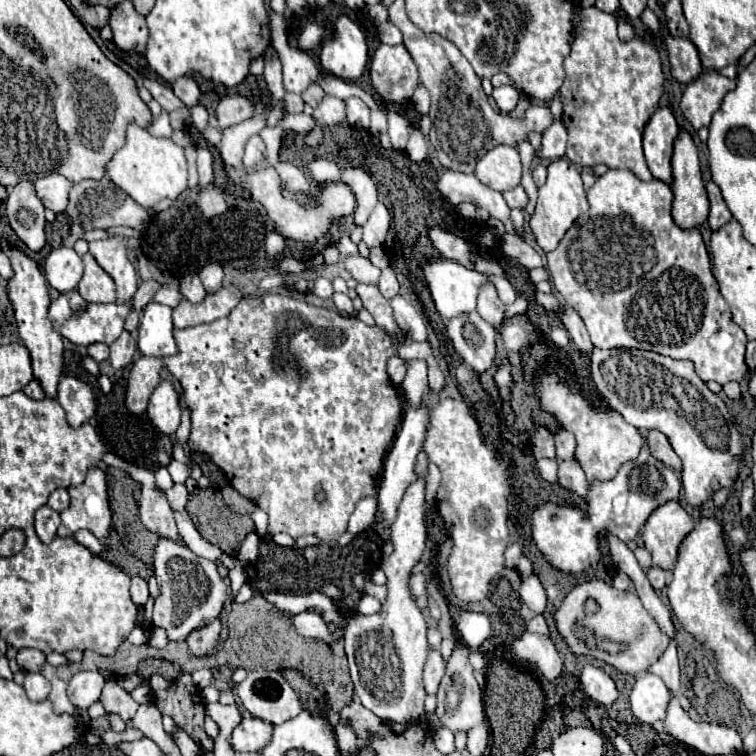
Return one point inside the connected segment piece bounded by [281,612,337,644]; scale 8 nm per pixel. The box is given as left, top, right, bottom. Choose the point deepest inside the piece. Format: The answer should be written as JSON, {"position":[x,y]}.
{"position":[307,624]}

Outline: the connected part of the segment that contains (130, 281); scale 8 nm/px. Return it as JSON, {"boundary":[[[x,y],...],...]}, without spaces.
{"boundary":[[[107,238],[89,242],[89,252],[97,264],[113,278],[117,286],[117,302],[129,302],[137,290],[137,272],[123,248],[123,238]]]}

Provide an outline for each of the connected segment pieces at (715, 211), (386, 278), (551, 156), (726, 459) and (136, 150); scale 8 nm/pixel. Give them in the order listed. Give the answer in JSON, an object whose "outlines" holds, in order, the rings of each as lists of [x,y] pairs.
{"outlines":[[[[709,180],[705,186],[707,186],[709,202],[711,202],[709,226],[711,226],[711,230],[717,230],[717,228],[721,228],[723,224],[727,224],[727,222],[731,220],[731,212],[729,212],[729,208],[727,208],[725,200],[721,198],[721,190],[719,190],[719,186],[717,186],[713,180]]],[[[391,266],[383,268],[381,270],[381,278],[379,278],[379,292],[385,296],[385,298],[393,298],[399,294],[399,282],[395,278],[395,272]]],[[[553,120],[553,124],[543,132],[541,146],[535,150],[535,158],[541,160],[557,160],[565,156],[567,132],[561,120]]],[[[593,348],[591,350],[591,378],[597,386],[597,390],[611,402],[615,410],[621,412],[621,416],[633,424],[635,428],[645,428],[645,430],[661,430],[675,454],[683,462],[683,492],[685,500],[693,506],[699,508],[707,500],[713,498],[713,494],[723,488],[723,486],[733,486],[735,480],[739,478],[739,472],[743,468],[743,456],[745,456],[745,442],[733,422],[733,416],[729,414],[729,408],[725,402],[713,394],[703,380],[693,370],[691,362],[683,360],[673,360],[669,356],[661,356],[657,352],[645,352],[645,350],[627,350],[627,348],[615,348],[615,350],[601,350]]],[[[131,124],[127,128],[127,142],[115,152],[111,162],[105,166],[109,180],[125,190],[137,204],[149,208],[163,198],[177,198],[187,188],[187,160],[183,148],[169,138],[155,138],[145,128]]]]}

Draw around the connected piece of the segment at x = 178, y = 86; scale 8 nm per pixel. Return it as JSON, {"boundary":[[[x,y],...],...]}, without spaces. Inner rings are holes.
{"boundary":[[[179,76],[175,82],[173,82],[173,92],[177,94],[179,100],[183,100],[183,104],[187,106],[195,106],[199,102],[199,96],[201,96],[201,90],[195,82],[193,76]]]}

